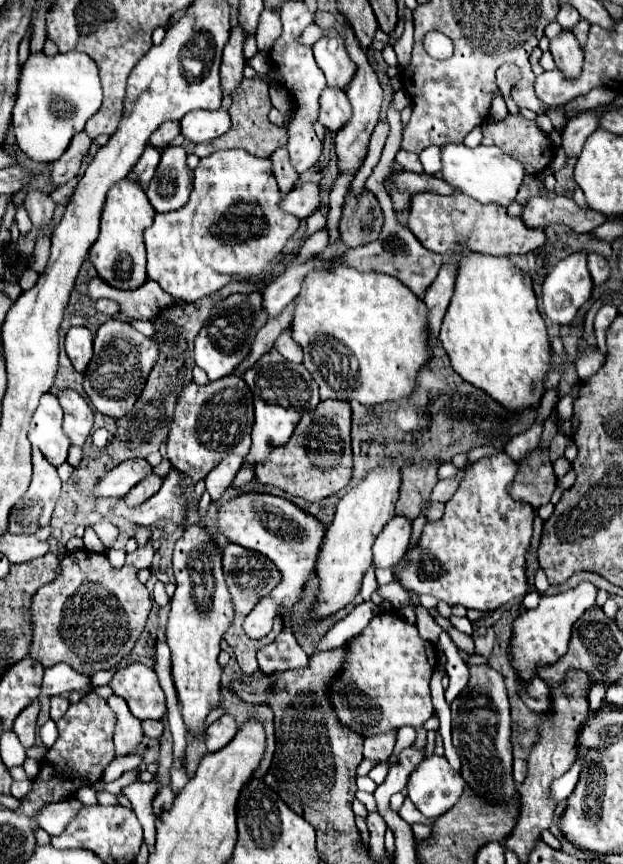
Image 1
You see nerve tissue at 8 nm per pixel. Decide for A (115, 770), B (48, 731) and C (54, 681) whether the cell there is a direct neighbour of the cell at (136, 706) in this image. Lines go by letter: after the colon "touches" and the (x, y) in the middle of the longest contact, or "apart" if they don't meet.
A: apart
B: apart
C: apart

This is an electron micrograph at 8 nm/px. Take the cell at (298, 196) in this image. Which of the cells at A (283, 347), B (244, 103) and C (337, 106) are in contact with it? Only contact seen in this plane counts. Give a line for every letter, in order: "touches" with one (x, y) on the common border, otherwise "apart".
A: apart
B: apart
C: apart

